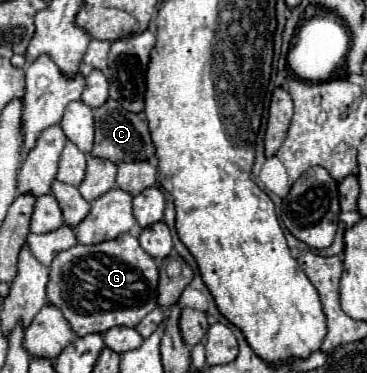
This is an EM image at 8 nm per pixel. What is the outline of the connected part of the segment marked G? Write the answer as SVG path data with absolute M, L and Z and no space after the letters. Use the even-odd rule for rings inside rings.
M122 234L114 242L94 246L76 244L60 252L50 266L48 302L64 312L78 336L106 332L112 326L136 326L148 312L158 308L158 266L142 250L138 238Z

